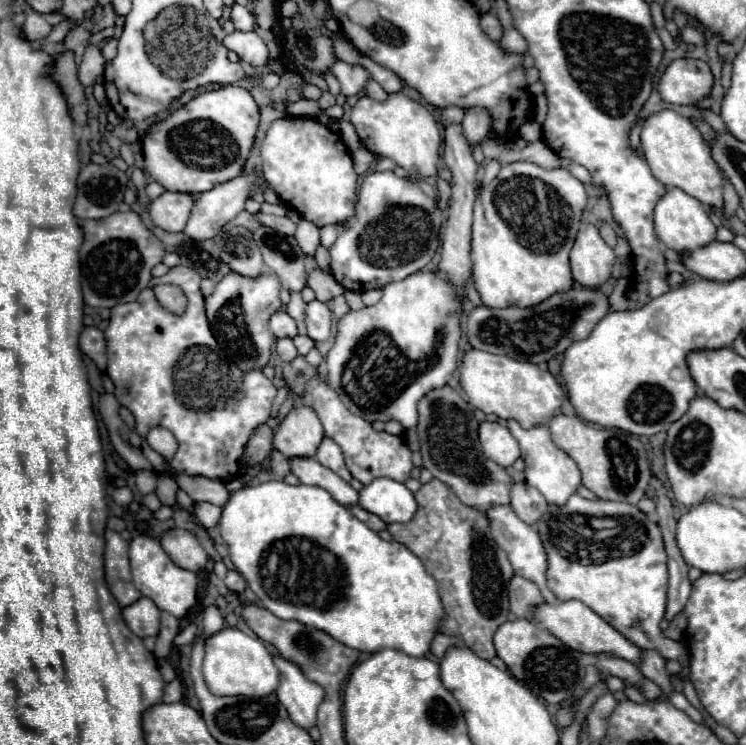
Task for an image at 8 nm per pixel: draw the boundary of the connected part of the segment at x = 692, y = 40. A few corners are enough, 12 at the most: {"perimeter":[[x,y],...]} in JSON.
{"perimeter":[[687,24],[679,38],[689,46],[703,46],[705,36]]}

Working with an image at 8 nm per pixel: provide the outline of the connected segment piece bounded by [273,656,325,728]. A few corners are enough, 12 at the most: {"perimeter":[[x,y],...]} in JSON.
{"perimeter":[[281,656],[277,698],[301,728],[315,726],[325,692]]}

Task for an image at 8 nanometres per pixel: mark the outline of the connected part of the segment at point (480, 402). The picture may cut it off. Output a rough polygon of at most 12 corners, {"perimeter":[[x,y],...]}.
{"perimeter":[[463,352],[471,406],[523,428],[565,394],[547,363]]}

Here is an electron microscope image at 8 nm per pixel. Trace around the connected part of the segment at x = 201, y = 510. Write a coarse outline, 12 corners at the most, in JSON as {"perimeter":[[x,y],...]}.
{"perimeter":[[195,502],[193,514],[205,528],[219,522],[223,508]]}

